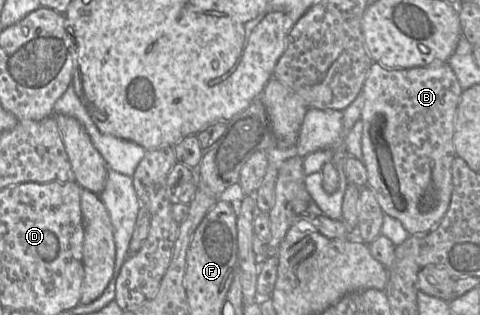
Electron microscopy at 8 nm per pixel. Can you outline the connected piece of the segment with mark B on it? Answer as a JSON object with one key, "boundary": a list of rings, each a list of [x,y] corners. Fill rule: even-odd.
{"boundary":[[[434,60],[427,66],[388,69],[373,62],[361,93],[365,101],[361,149],[367,171],[367,185],[374,191],[385,214],[399,220],[409,235],[431,231],[444,217],[452,192],[451,166],[456,157],[454,122],[462,89],[447,61]]]}

